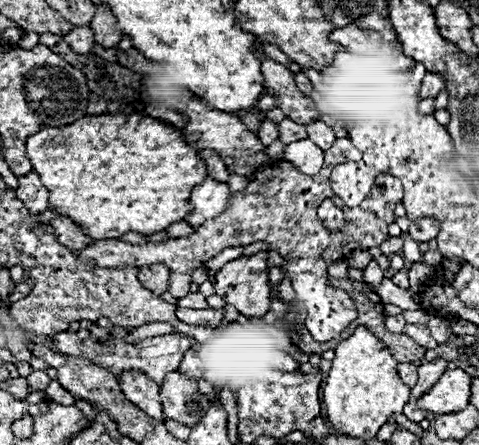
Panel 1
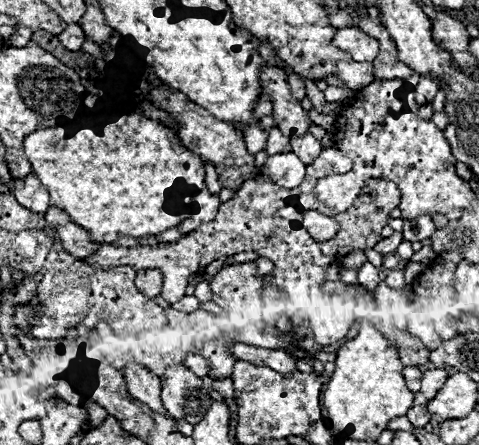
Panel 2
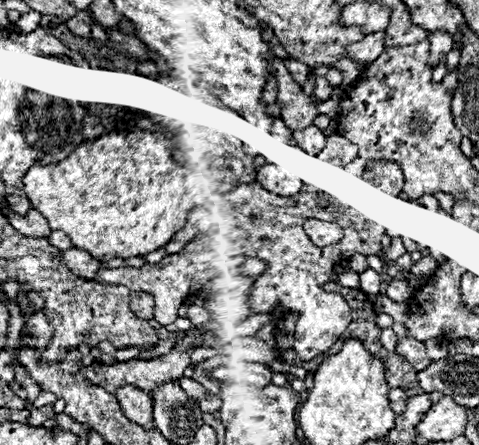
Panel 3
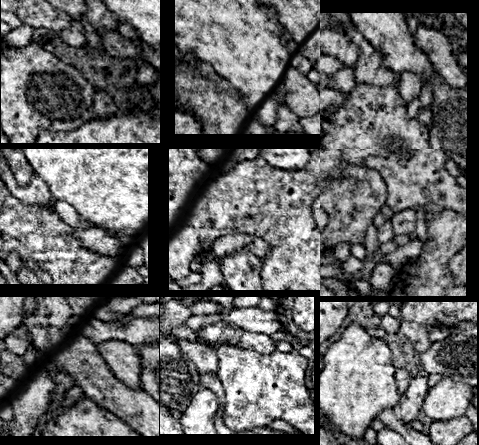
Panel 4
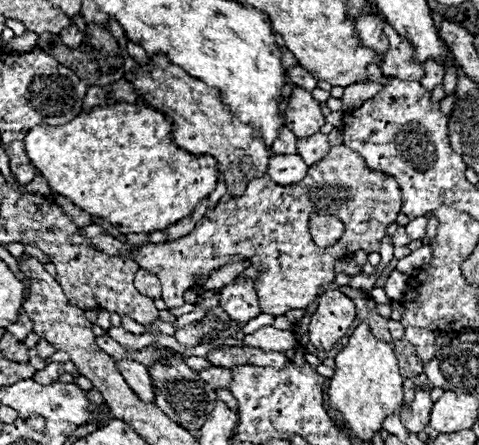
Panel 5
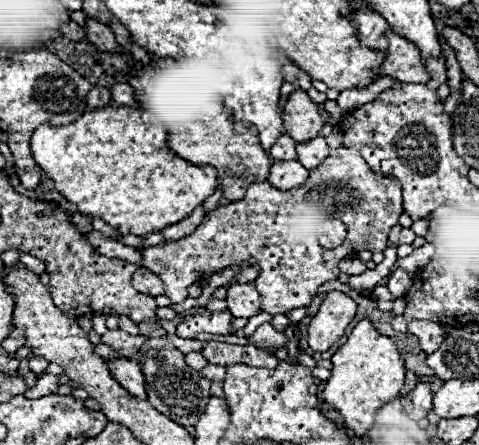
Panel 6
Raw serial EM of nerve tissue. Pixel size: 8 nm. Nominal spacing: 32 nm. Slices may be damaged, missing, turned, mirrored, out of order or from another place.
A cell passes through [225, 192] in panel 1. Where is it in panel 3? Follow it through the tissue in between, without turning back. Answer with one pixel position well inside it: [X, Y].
[200, 223]

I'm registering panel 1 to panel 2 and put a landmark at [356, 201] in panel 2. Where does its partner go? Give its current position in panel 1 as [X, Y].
[367, 194]

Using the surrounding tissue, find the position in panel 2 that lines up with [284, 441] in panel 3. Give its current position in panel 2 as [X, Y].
[309, 424]

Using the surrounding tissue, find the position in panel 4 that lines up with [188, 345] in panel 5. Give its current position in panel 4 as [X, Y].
[179, 316]

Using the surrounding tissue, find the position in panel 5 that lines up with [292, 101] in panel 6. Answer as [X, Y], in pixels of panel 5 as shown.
[296, 99]

